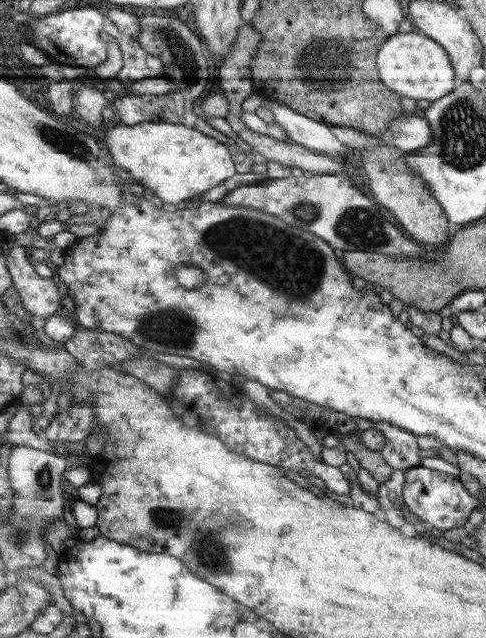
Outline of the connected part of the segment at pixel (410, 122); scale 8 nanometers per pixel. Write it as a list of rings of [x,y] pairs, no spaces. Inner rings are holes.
[[[422,113],[400,116],[390,123],[389,129],[374,136],[380,145],[392,146],[406,153],[414,153],[432,142],[432,127]]]

